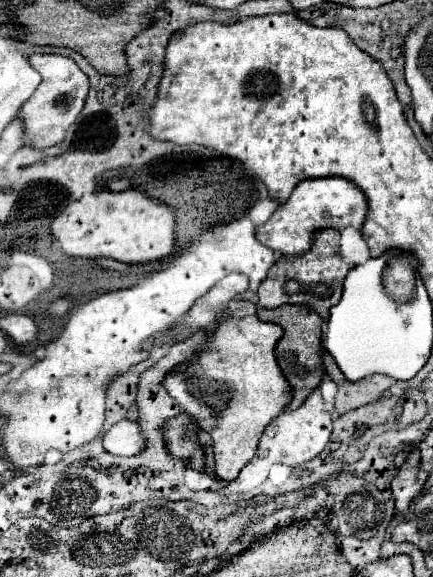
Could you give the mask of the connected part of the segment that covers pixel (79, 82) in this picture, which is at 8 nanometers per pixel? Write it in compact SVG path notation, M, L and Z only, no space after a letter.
M30 54L28 62L34 70L40 72L42 82L38 84L36 92L26 100L26 104L20 108L18 118L24 126L24 144L32 146L34 150L44 150L50 146L56 146L64 140L66 130L76 120L76 116L82 112L86 96L88 96L88 78L82 70L74 64L72 58L58 56L58 54Z

